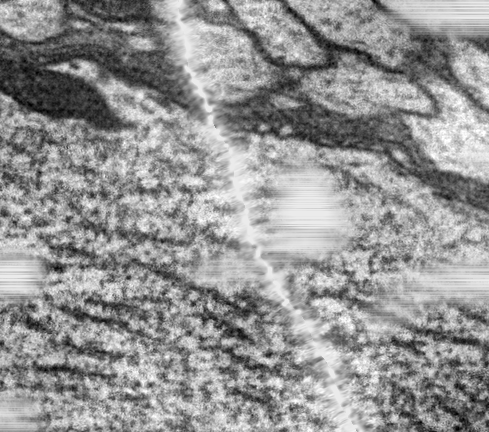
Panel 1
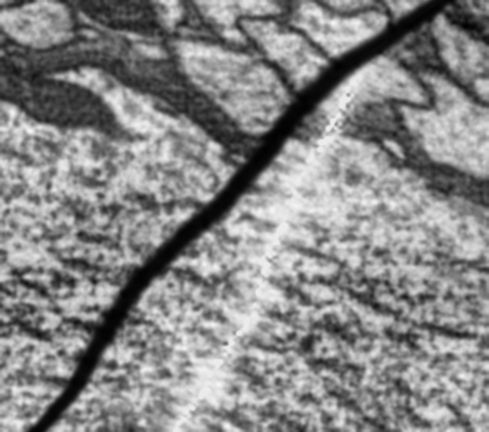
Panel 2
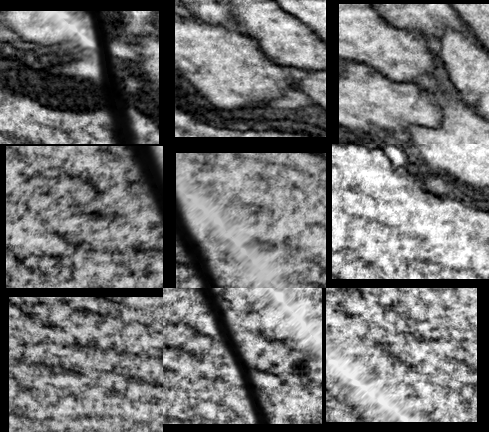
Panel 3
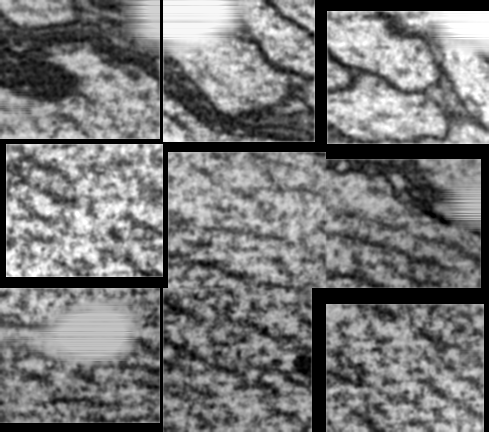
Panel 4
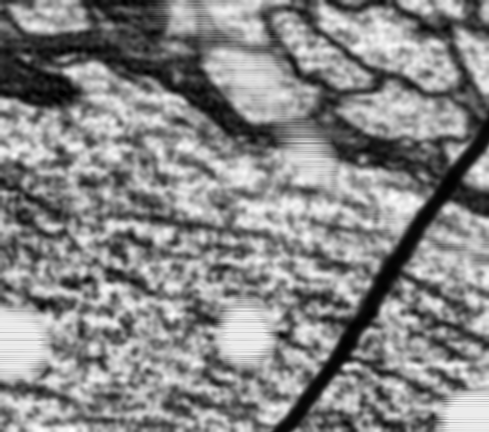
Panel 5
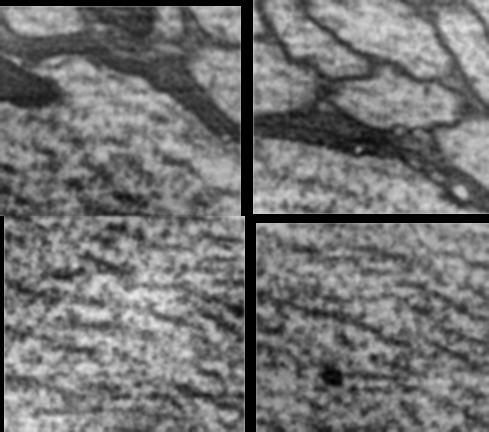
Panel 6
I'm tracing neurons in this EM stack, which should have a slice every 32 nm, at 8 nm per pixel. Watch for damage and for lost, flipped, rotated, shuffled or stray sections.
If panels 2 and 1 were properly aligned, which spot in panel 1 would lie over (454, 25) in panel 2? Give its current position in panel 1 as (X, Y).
(464, 37)

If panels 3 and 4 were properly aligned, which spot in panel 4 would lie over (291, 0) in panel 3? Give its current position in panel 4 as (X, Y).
(288, 5)

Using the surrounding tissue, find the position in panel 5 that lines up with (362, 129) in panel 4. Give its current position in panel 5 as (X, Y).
(376, 127)

